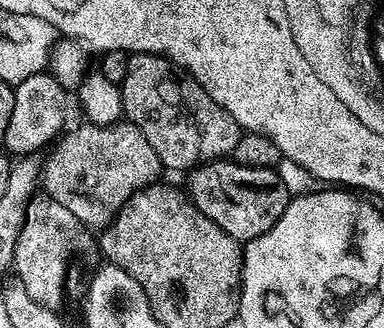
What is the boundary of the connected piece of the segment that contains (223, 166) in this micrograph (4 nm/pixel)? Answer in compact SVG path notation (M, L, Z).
M229 157L197 164L188 172L187 178L187 194L199 213L215 221L215 225L219 225L223 233L242 245L267 233L267 229L271 229L271 225L275 225L275 221L283 217L283 209L287 209L291 198L287 185L279 181L274 168L252 167Z

